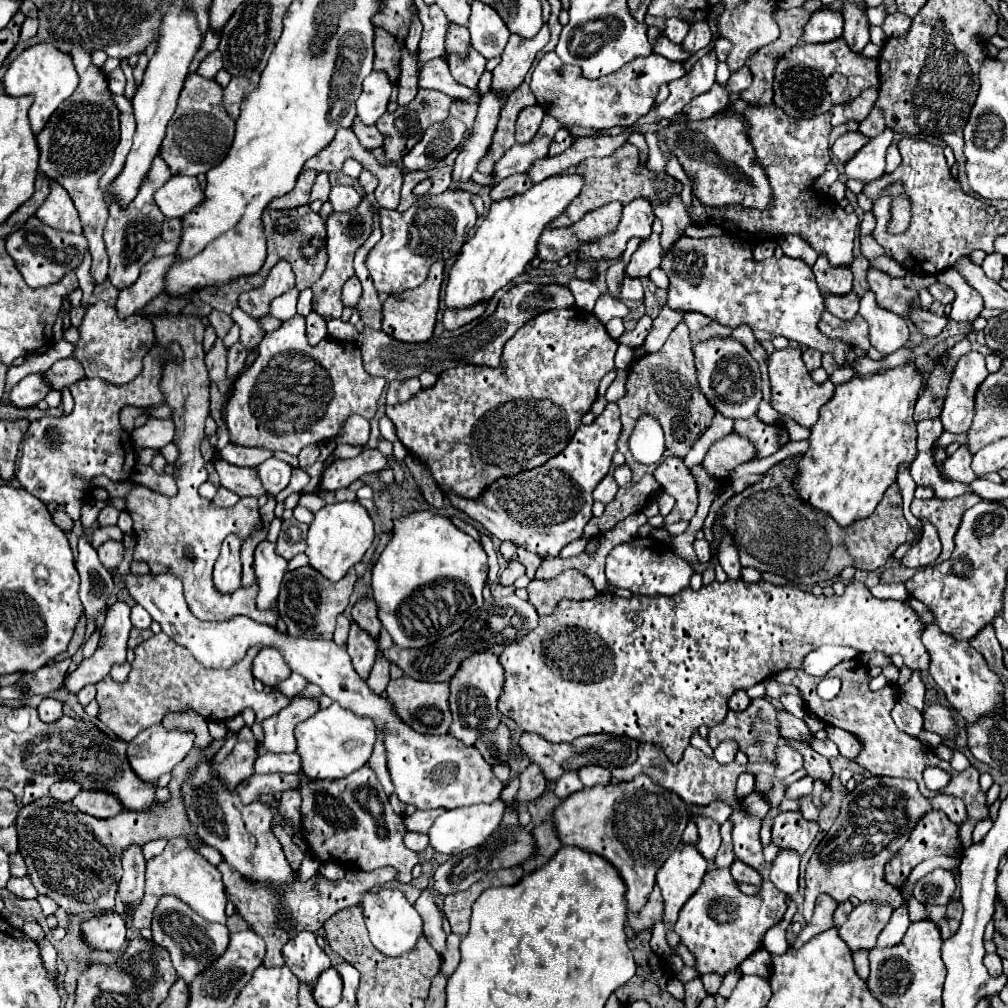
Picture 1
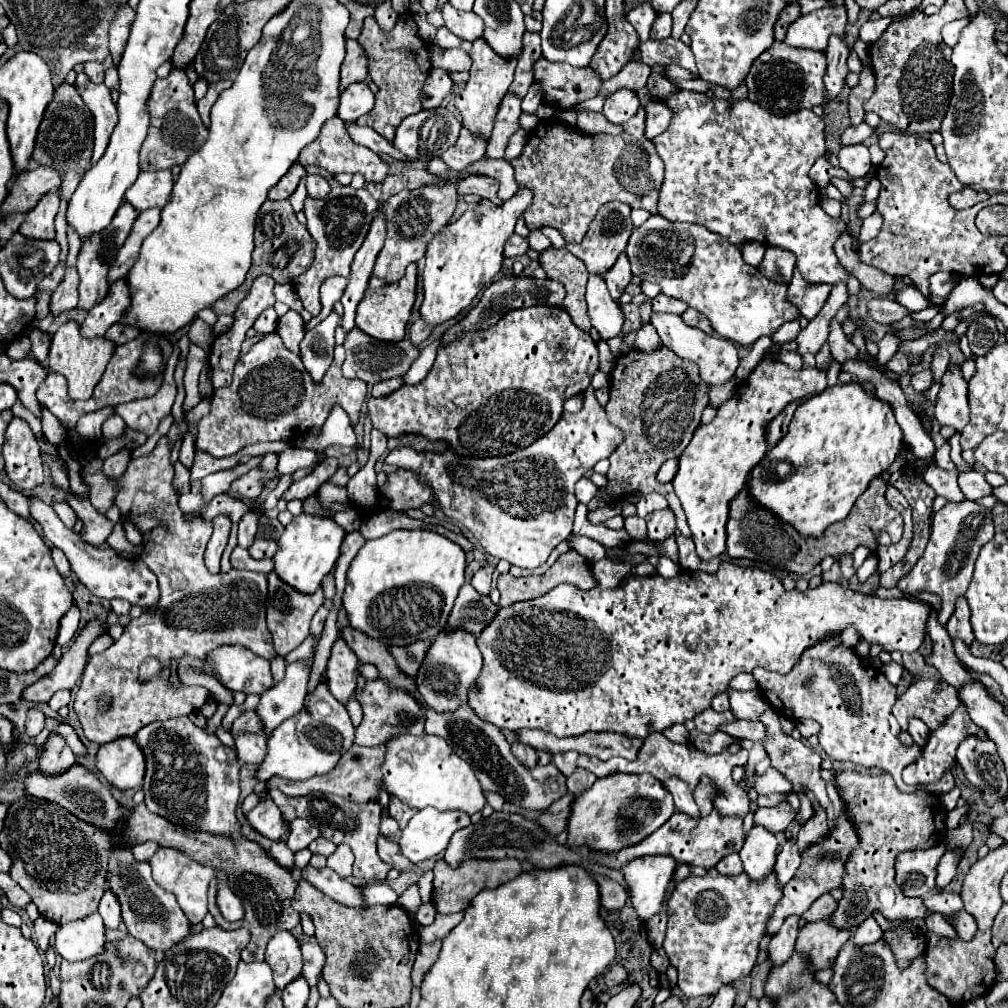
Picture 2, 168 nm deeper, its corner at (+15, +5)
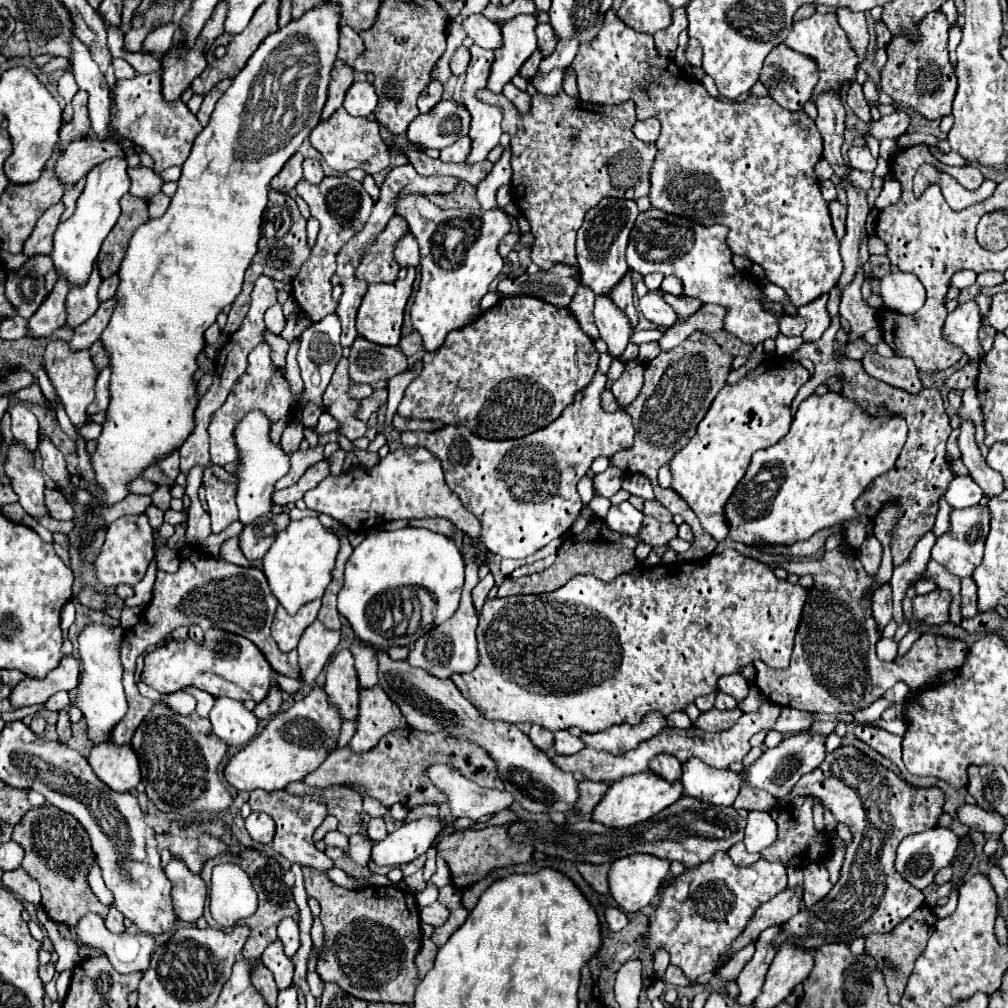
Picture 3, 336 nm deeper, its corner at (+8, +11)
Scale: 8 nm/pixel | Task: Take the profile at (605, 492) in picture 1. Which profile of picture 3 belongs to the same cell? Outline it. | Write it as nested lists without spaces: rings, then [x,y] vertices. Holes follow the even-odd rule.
[[[582,476],[582,480],[578,482],[578,492],[580,492],[584,504],[588,504],[594,498],[594,486],[592,486],[592,478],[590,476]]]

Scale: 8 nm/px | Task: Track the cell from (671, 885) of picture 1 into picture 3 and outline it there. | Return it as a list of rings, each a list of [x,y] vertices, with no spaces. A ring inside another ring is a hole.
[[[626,856],[624,860],[616,860],[616,864],[612,864],[612,872],[610,872],[612,898],[618,902],[618,906],[622,910],[638,912],[652,902],[652,898],[656,896],[656,892],[662,886],[668,872],[670,872],[670,862],[660,860],[656,856]]]

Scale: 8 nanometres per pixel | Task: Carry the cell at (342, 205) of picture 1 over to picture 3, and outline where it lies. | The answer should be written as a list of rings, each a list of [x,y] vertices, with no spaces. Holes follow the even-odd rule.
[[[306,158],[304,160],[304,178],[310,184],[320,184],[324,180],[324,170],[316,158]]]

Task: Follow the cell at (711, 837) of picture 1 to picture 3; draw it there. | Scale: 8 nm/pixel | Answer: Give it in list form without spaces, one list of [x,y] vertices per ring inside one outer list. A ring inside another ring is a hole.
[[[662,754],[662,756],[656,756],[656,760],[652,760],[652,772],[656,772],[658,776],[666,778],[666,780],[680,780],[682,778],[682,762],[674,756],[668,756],[668,754]]]

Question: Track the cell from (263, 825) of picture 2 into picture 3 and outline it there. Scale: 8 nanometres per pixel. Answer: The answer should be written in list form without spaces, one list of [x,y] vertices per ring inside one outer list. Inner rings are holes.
[[[252,812],[246,818],[246,830],[248,830],[248,834],[256,842],[270,844],[272,836],[276,834],[276,824],[274,824],[274,820],[268,814],[264,814],[264,812]]]

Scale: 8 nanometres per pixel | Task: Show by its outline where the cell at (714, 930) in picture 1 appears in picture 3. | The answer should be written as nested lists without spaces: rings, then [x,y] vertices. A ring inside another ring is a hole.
[[[718,852],[708,864],[690,868],[660,890],[660,904],[650,916],[648,946],[652,950],[666,948],[670,952],[670,964],[682,968],[690,984],[698,984],[702,974],[714,976],[732,960],[732,956],[726,958],[724,954],[746,930],[756,908],[784,888],[784,864],[772,864],[760,858],[752,866],[740,868],[732,864],[726,852]]]

